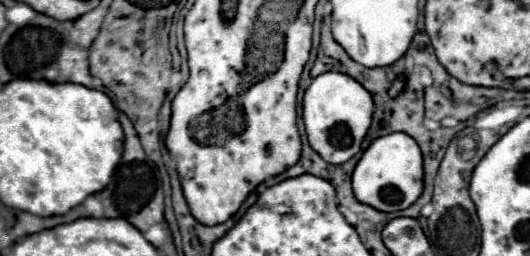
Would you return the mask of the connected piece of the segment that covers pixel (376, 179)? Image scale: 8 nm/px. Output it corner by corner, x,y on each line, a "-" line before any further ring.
393,132
371,142
353,172
353,194
359,202
381,212
409,208
423,192
423,156
417,142
405,132

